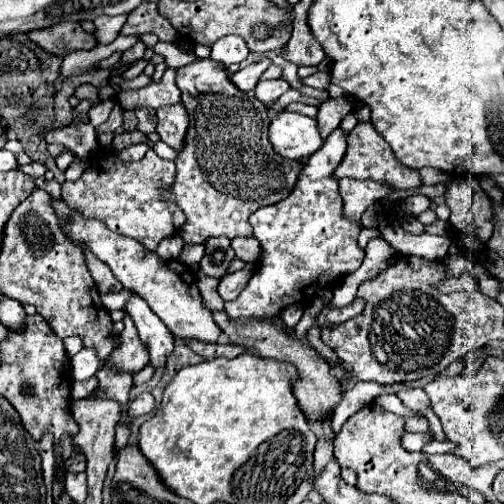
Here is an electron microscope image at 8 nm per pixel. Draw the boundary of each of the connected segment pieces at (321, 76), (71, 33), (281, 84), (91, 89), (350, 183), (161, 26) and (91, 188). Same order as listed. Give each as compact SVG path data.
M315 72L313 76L303 78L301 82L307 86L313 86L313 88L329 88L329 74L327 72Z
M59 22L49 28L27 32L27 38L41 50L53 56L67 56L73 50L91 50L97 46L97 38L85 32L77 22Z
M283 78L265 80L255 86L255 98L261 100L263 104L271 104L271 102L275 102L275 98L279 98L287 90L289 90L289 84Z
M81 84L81 86L75 90L75 96L77 96L79 100L89 100L89 102L93 102L93 104L99 102L99 90L97 90L95 86L91 86L91 84Z
M343 178L339 182L341 186L341 196L345 202L345 212L351 220L361 220L363 210L371 202L379 202L381 198L387 198L393 188L383 188L381 182L369 182L369 180L353 180L353 178Z
M141 2L133 12L129 12L129 18L121 28L121 34L143 34L143 32L153 32L165 42L173 42L177 36L173 26L163 16L157 16L157 8L153 2Z
M99 148L87 158L87 168L79 180L61 184L61 200L83 218L97 218L111 232L129 236L149 252L155 252L163 238L177 234L185 224L181 208L173 200L163 198L161 192L167 188L163 180L175 180L175 162L159 158L153 150L147 150L137 162L123 162L115 150Z

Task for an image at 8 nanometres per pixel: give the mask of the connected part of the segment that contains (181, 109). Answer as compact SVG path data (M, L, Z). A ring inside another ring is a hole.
M183 104L175 108L161 108L157 110L157 136L161 142L169 144L173 150L181 150L189 126L189 116Z

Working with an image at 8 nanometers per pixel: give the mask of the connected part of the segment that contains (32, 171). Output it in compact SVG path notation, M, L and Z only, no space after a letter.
M31 162L31 164L25 164L25 166L17 166L17 170L29 174L31 178L39 178L39 176L45 176L45 166L39 164L39 162Z

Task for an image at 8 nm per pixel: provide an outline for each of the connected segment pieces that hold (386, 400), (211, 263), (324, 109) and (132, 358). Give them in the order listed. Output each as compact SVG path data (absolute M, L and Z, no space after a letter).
M381 394L381 396L377 396L377 400L375 400L375 402L377 402L377 404L381 404L383 408L387 408L389 412L397 414L397 416L421 416L421 414L417 414L417 412L413 412L413 410L405 408L405 406L403 406L403 402L401 402L395 394Z
M225 236L209 238L203 242L205 244L205 256L201 258L199 266L207 276L213 278L223 278L231 260L235 258L235 252L231 248L231 242Z
M329 98L327 102L323 102L319 106L319 114L317 114L321 138L325 140L349 112L351 112L351 104L347 98Z
M127 316L123 322L125 322L125 330L121 332L121 346L111 354L109 360L113 364L109 364L109 366L135 374L149 364L149 352L141 344L141 340L137 336L137 328L133 328L133 320L129 320L129 316Z

